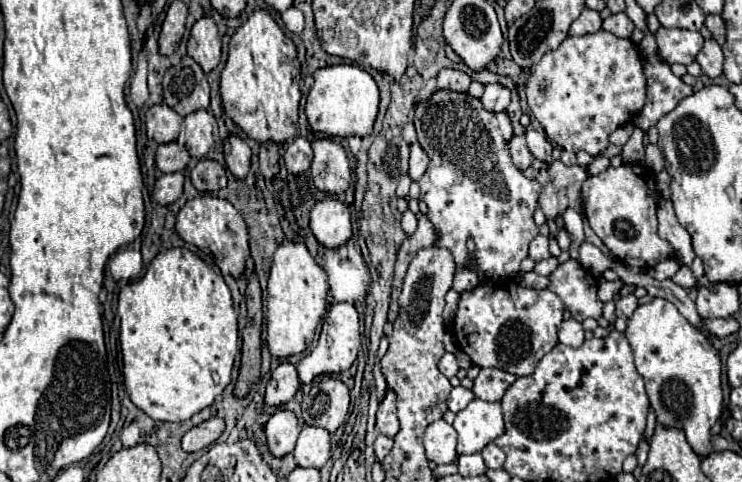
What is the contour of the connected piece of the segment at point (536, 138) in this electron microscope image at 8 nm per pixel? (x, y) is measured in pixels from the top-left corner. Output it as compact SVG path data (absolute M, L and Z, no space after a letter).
M528 128L526 130L526 142L528 142L528 150L530 154L540 160L540 162L546 162L546 164L552 164L554 158L552 158L552 146L548 142L548 138L544 136L544 132L540 128Z

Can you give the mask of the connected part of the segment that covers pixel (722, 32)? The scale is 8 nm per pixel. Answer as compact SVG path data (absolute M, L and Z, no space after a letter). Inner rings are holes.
M709 14L705 19L705 26L710 29L714 40L718 44L724 44L724 36L726 36L726 28L724 28L724 20L720 14Z

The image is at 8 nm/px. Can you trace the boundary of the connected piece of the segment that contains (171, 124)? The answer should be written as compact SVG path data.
M156 104L146 112L146 132L148 138L158 144L174 142L178 138L182 116L166 104Z

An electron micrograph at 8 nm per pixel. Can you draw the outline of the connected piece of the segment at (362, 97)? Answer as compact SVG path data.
M338 64L318 68L314 72L314 86L306 100L306 116L316 132L330 136L366 136L372 132L378 114L380 92L374 78L356 64Z

